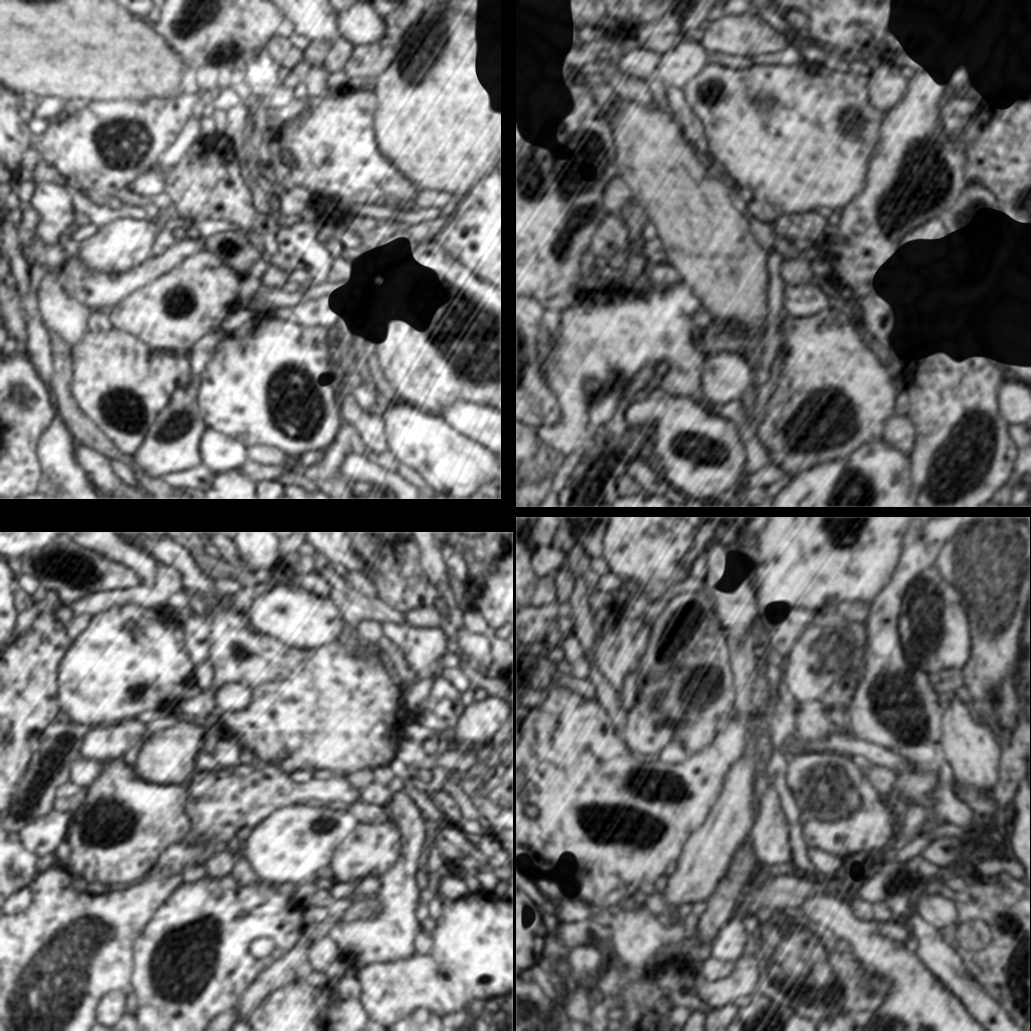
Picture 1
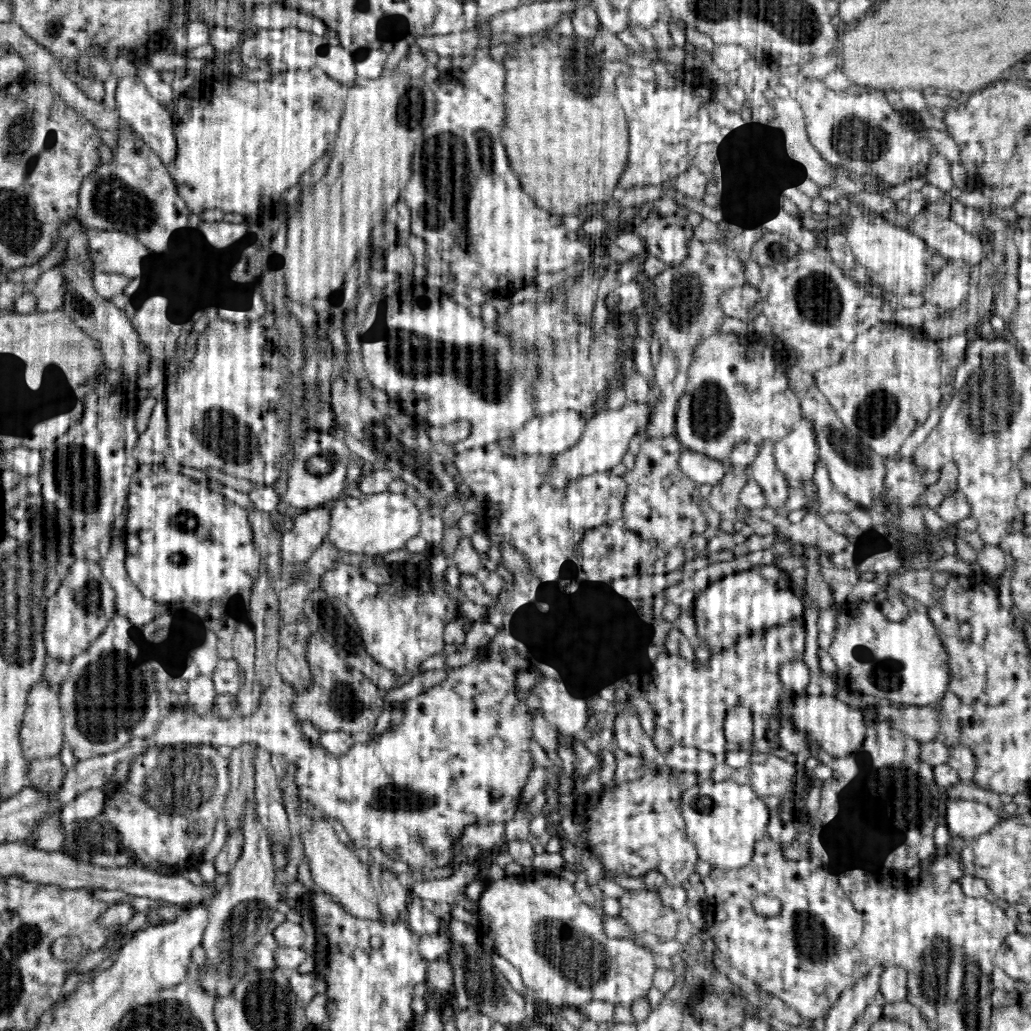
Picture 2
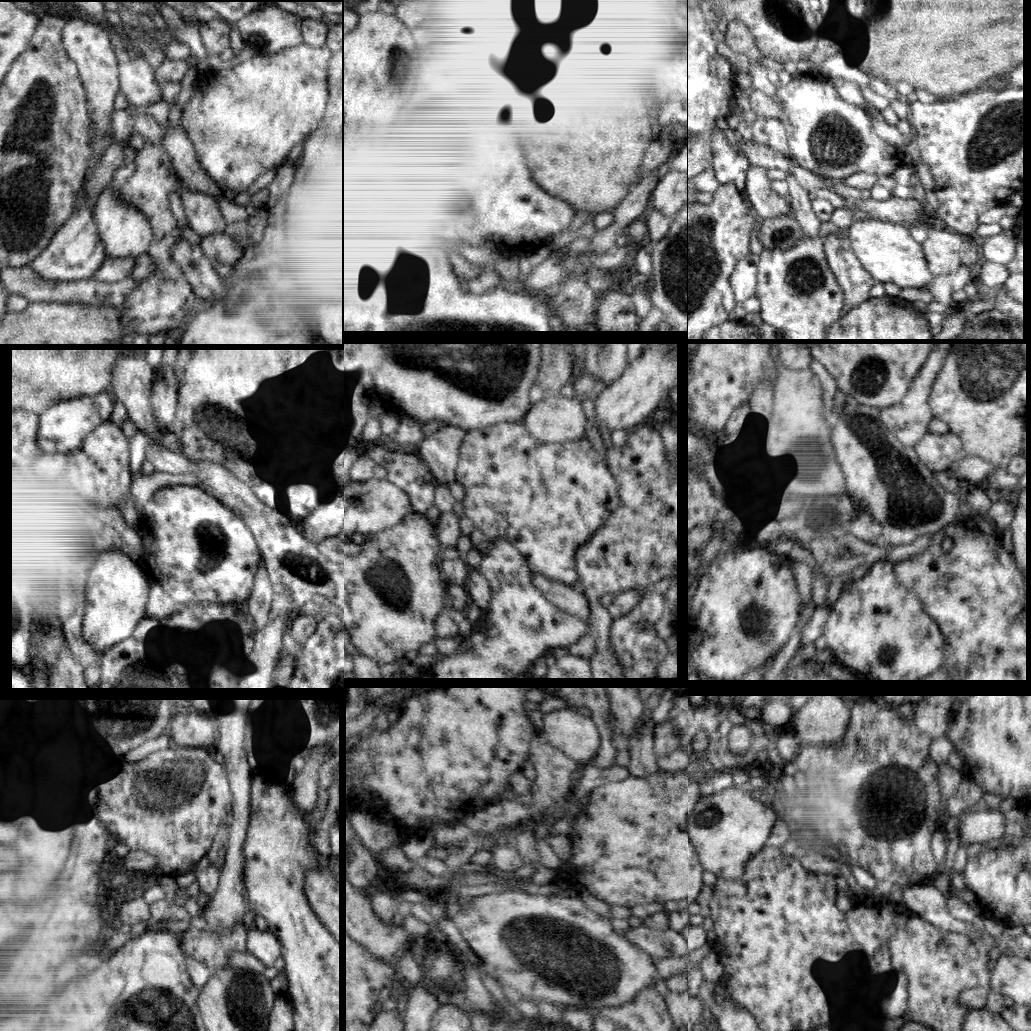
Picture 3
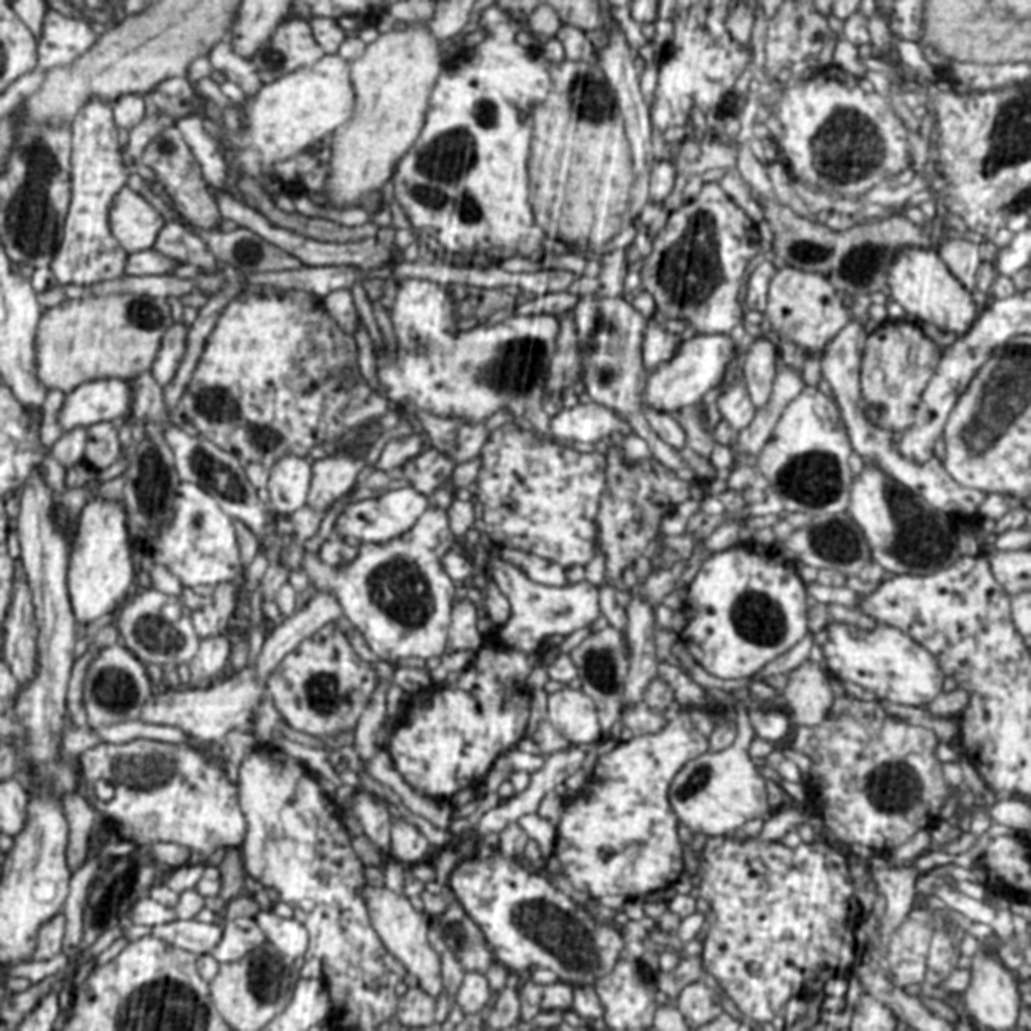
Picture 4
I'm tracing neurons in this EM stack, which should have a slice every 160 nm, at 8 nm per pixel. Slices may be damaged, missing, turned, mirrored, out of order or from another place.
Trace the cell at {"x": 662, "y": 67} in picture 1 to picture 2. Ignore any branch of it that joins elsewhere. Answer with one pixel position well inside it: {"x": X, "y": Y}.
{"x": 336, "y": 62}

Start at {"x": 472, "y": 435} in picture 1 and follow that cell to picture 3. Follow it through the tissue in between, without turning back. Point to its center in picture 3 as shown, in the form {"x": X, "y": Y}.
{"x": 560, "y": 418}

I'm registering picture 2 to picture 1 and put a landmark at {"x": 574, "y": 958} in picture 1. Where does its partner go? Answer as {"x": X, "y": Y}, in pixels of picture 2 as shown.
{"x": 447, "y": 943}

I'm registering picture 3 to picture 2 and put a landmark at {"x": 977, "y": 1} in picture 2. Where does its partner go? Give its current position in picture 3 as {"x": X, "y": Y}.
{"x": 949, "y": 13}

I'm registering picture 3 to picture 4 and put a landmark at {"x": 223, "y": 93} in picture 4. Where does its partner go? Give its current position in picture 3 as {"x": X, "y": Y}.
{"x": 218, "y": 75}

